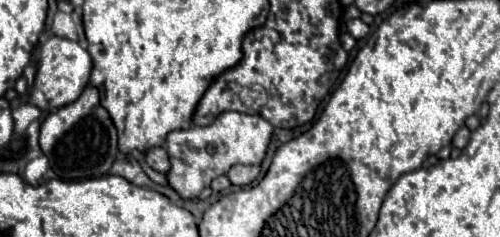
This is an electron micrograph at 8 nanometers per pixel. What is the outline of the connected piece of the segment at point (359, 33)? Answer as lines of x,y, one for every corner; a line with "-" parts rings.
355,18
355,20
349,20
347,22
347,30
349,30
349,34
353,36
353,38
363,38
367,32
369,32
369,26
361,20
361,18

